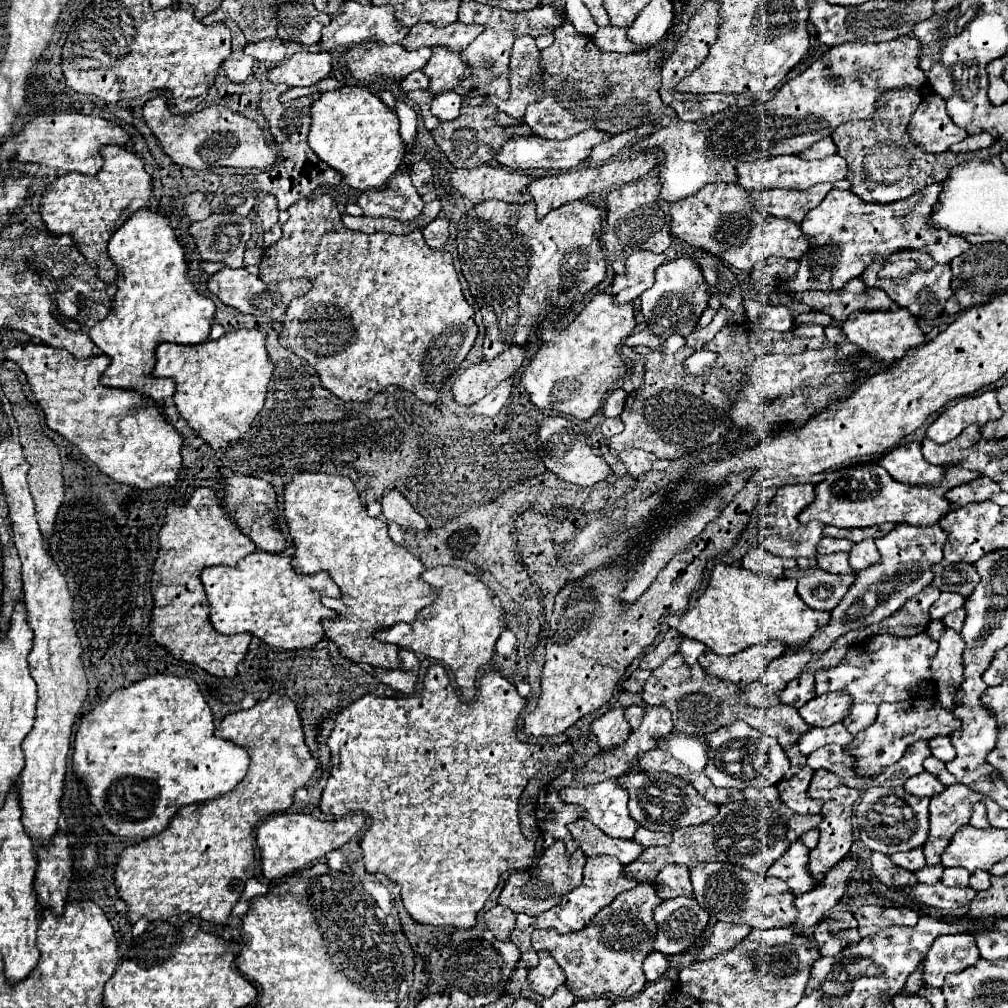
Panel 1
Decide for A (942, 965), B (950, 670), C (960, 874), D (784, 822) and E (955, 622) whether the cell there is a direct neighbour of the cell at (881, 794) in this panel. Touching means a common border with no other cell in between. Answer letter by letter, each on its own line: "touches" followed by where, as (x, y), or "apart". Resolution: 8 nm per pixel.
A: apart
B: apart
C: apart
D: apart
E: apart

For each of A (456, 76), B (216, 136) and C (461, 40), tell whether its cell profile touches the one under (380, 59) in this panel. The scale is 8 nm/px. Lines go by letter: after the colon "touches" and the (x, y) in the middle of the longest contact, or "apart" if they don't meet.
A: touches (428, 59)
B: apart
C: touches (415, 49)

